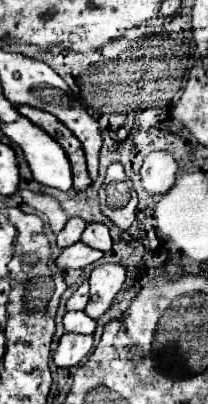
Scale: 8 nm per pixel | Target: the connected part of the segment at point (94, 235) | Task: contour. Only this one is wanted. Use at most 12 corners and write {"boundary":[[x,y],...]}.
{"boundary":[[88,224],[82,242],[108,252],[110,230],[104,224]]}

